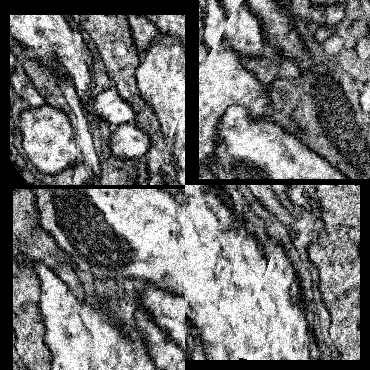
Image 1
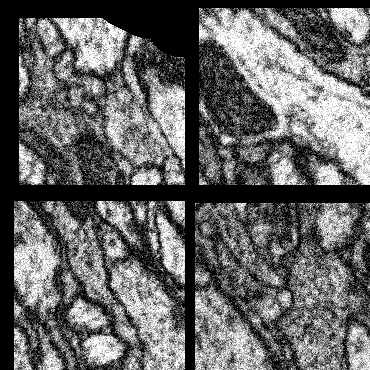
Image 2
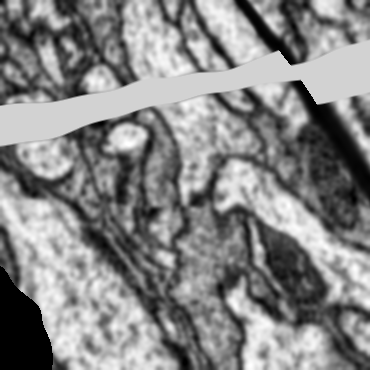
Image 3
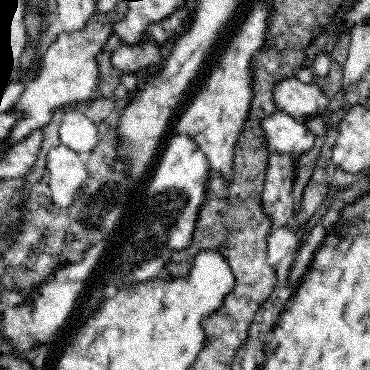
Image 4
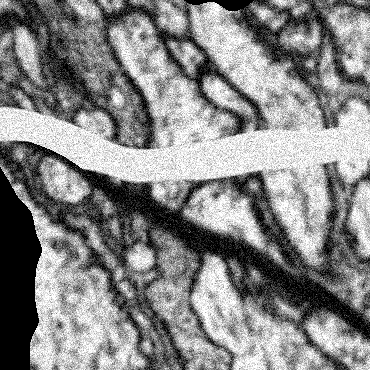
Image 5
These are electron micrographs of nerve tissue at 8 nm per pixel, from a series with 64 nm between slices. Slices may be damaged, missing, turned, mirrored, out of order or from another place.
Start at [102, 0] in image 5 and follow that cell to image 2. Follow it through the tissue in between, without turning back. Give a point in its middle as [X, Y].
[116, 248]

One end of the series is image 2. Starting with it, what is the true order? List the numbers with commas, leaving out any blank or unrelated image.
2, 1, 3, 4, 5

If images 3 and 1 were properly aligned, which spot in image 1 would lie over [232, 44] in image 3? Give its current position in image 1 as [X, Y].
[265, 19]

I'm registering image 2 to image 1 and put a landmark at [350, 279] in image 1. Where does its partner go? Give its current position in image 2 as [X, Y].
[323, 341]

